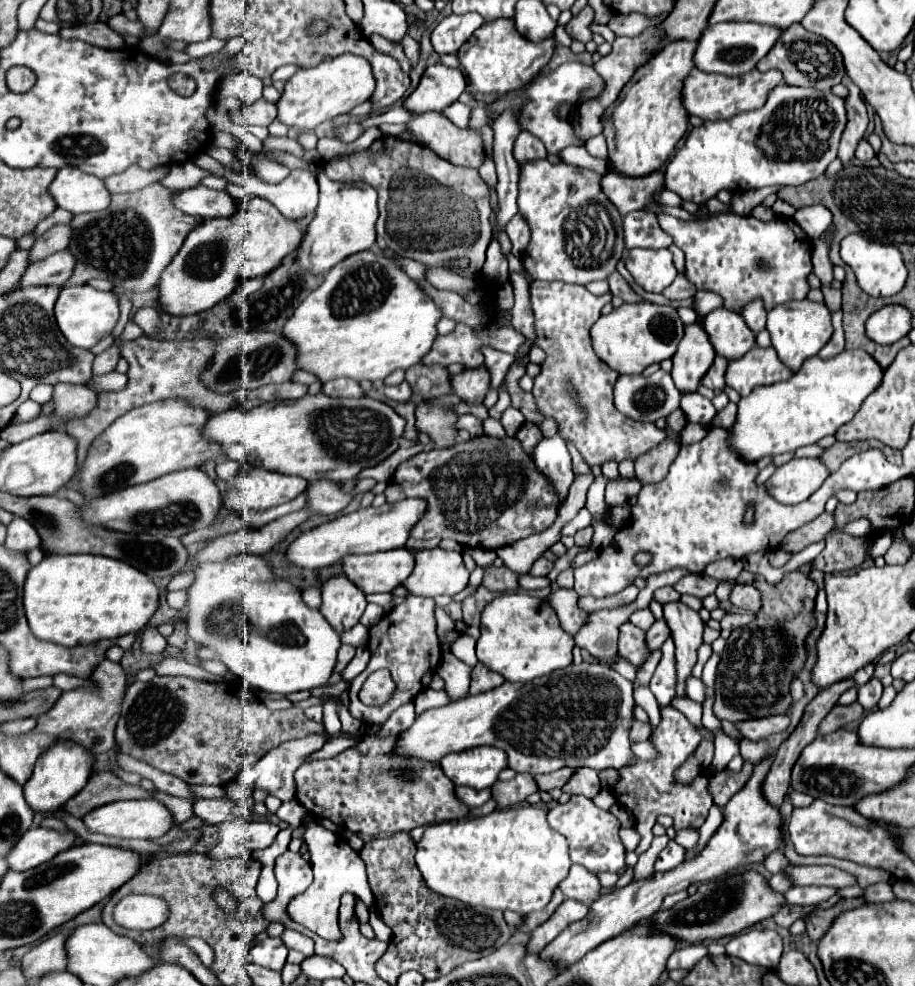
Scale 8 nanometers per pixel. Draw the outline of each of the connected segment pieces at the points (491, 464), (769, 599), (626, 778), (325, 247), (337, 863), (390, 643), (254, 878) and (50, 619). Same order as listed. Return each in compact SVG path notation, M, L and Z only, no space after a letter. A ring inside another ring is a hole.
M486 435L472 437L470 441L456 443L448 449L432 449L414 455L412 459L398 465L392 475L384 495L386 503L396 503L402 499L422 499L426 501L426 511L422 521L418 521L410 535L416 539L454 539L464 547L480 547L480 549L500 549L512 545L524 537L534 533L542 533L556 521L558 501L554 501L554 493L546 489L546 477L538 473L530 455L522 451L518 439L492 439Z
M742 571L738 581L748 581L748 585L754 585L762 591L764 597L764 607L762 613L756 613L756 619L744 627L738 627L732 631L732 635L726 641L724 653L720 657L720 665L718 665L718 675L716 675L716 685L714 685L714 715L718 719L728 719L728 721L742 721L742 719L750 719L750 717L766 717L766 715L782 715L788 705L790 705L790 681L796 675L796 671L802 667L802 663L806 661L804 655L804 639L810 633L810 629L814 627L814 599L818 593L816 583L810 579L808 573L802 571L792 571L786 573L782 577L780 583L772 585L768 583L762 575L758 573L748 573Z
M660 707L660 723L658 727L652 731L650 741L654 745L654 749L658 751L658 755L654 759L640 759L634 757L630 765L618 769L618 781L614 785L614 799L628 807L636 819L636 831L640 833L640 845L636 847L636 853L644 853L650 843L652 843L652 827L656 823L658 815L670 815L674 819L674 829L686 829L686 827L700 827L706 817L708 817L708 809L712 805L712 795L708 791L710 785L710 777L696 775L696 779L690 785L678 783L674 779L674 771L698 749L698 745L702 743L702 735L700 729L696 725L692 725L680 711L676 711L674 707Z
M318 167L318 185L320 185L318 209L312 221L308 223L300 245L294 251L294 261L298 263L300 269L308 271L310 275L322 275L348 255L372 249L372 245L376 243L374 223L378 219L378 207L374 189L368 185L358 187L332 181L326 175L322 175L320 167Z
M316 821L306 823L306 833L304 833L304 841L308 843L310 855L312 855L312 867L314 867L314 883L298 897L294 897L294 901L288 905L288 915L308 927L310 931L318 933L324 939L338 939L340 937L340 929L338 929L338 903L342 893L350 891L356 893L360 899L364 899L365 905L370 908L375 902L374 895L370 891L368 885L368 877L366 877L366 869L364 869L364 861L360 859L360 855L346 843L344 837L324 829L322 825L318 825Z
M412 595L412 597L406 597L402 605L394 607L390 613L386 613L374 627L370 627L370 641L368 641L368 649L372 655L370 663L350 685L350 713L354 719L362 721L364 725L382 725L390 717L392 711L414 701L420 691L430 687L432 677L436 673L436 665L440 663L440 649L438 649L438 637L436 637L434 625L436 625L434 599ZM400 667L404 667L404 671L412 673L410 681L398 681L396 671ZM378 669L388 669L392 673L392 677L398 685L398 693L394 693L392 701L388 701L386 705L382 705L378 709L370 709L370 707L360 703L358 691L360 691L362 683L366 681L366 677Z
M178 853L178 855L166 855L166 859L150 859L126 885L122 885L112 895L112 899L106 903L106 907L102 911L102 921L114 933L132 937L140 945L146 941L160 941L166 937L200 937L212 947L216 955L216 947L229 947L229 940L232 938L234 940L232 933L244 941L250 941L252 937L256 937L258 933L262 933L268 927L268 919L262 913L264 901L256 895L256 883L258 883L260 869L262 869L262 865L256 859L246 859L244 863L236 863L236 857L224 859L224 861L212 861L212 859L206 859L206 855L202 855L202 853ZM218 885L232 889L234 895L238 897L240 911L232 919L226 917L214 903L214 889ZM130 893L162 897L168 903L168 911L170 911L168 921L150 931L128 931L128 929L120 927L114 921L112 911L116 907L116 903Z
M46 555L28 571L24 611L32 633L64 647L138 633L158 609L158 587L142 571L100 555Z

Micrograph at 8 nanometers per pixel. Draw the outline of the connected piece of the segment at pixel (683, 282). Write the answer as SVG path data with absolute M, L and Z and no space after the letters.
M678 275L674 279L674 283L664 289L662 295L666 299L672 299L672 301L682 301L682 299L692 299L694 293L696 293L696 287L684 275Z

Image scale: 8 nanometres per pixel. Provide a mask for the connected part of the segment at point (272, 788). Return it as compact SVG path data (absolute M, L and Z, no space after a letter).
M314 733L314 735L302 737L302 739L294 739L294 741L286 741L286 743L278 745L276 749L272 749L270 753L266 753L258 763L254 763L254 765L244 765L242 771L240 771L240 775L238 775L238 781L240 781L240 783L246 783L246 785L252 785L254 789L256 789L256 787L268 789L270 795L276 795L278 799L288 801L288 799L292 799L292 797L296 795L294 771L302 765L304 755L318 751L324 743L326 743L326 739L324 739L322 733Z

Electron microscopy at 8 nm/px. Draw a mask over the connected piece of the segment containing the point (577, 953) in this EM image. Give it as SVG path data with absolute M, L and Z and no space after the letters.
M768 755L766 759L762 759L760 763L754 765L754 773L750 777L750 781L740 789L740 793L736 793L728 805L724 807L724 821L718 827L718 831L710 837L710 841L706 843L706 847L696 853L694 857L686 859L682 865L670 869L670 871L656 871L654 875L640 879L640 881L632 881L622 889L616 889L612 893L606 893L598 899L598 903L594 903L588 911L588 915L580 921L574 921L572 925L568 925L550 945L546 945L544 949L544 959L552 959L556 963L564 963L564 965L572 965L576 961L580 961L588 951L596 949L598 945L602 945L604 941L620 935L622 931L630 929L632 925L636 925L638 921L644 921L648 917L652 917L652 913L656 913L662 905L662 899L670 893L676 891L684 891L688 889L692 883L702 883L702 881L714 881L734 869L746 867L750 863L764 863L766 857L774 851L782 851L784 845L784 819L780 815L780 809L770 805L762 793L762 783L766 779L766 773L770 771L770 765L774 761L774 755Z

